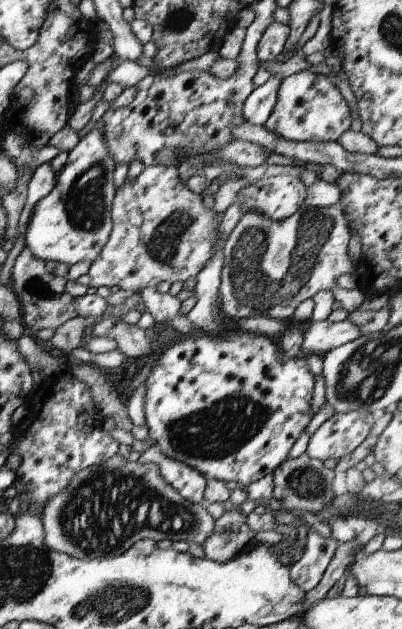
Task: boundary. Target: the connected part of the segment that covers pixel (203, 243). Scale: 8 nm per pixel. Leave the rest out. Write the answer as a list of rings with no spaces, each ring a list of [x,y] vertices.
[[[173,164],[145,166],[131,184],[125,178],[123,186],[119,186],[115,190],[113,206],[111,206],[113,228],[109,232],[109,238],[107,238],[101,254],[97,254],[97,258],[93,260],[93,264],[87,272],[87,276],[91,278],[89,288],[119,286],[119,290],[123,290],[123,292],[141,294],[145,288],[149,288],[153,284],[157,286],[159,282],[165,282],[165,280],[169,284],[185,282],[187,278],[197,276],[201,272],[201,268],[207,264],[207,260],[215,252],[217,226],[221,224],[223,218],[217,218],[213,208],[205,210],[201,204],[203,202],[201,194],[189,192],[189,188],[179,182],[179,170],[181,168],[177,168]]]

